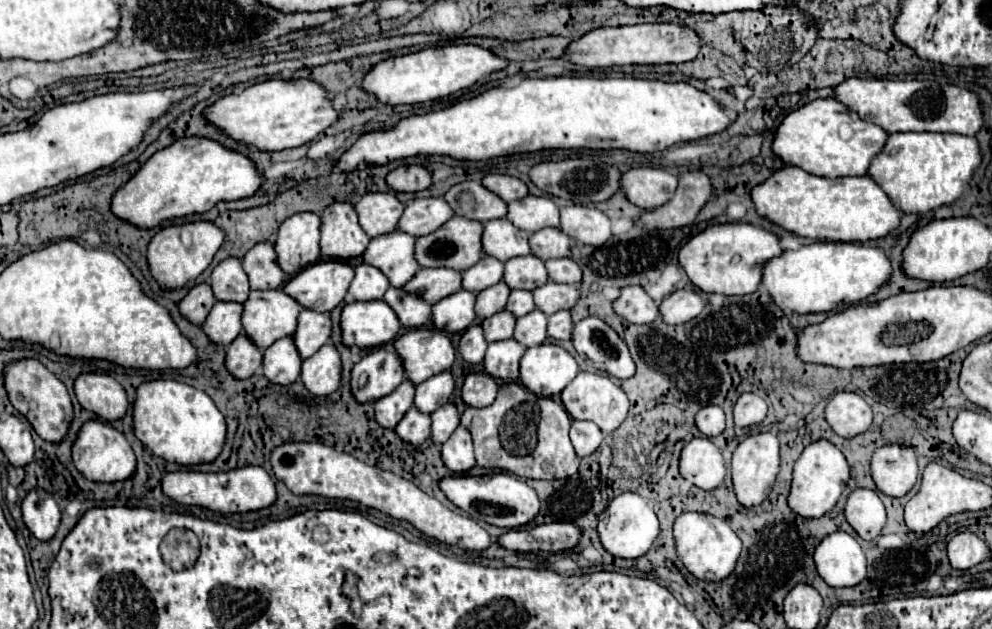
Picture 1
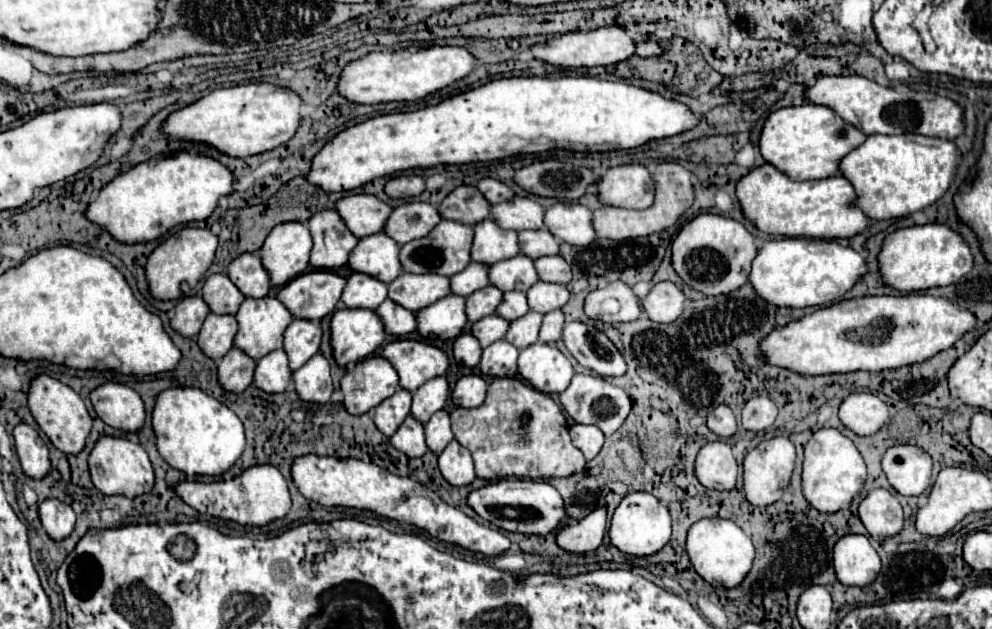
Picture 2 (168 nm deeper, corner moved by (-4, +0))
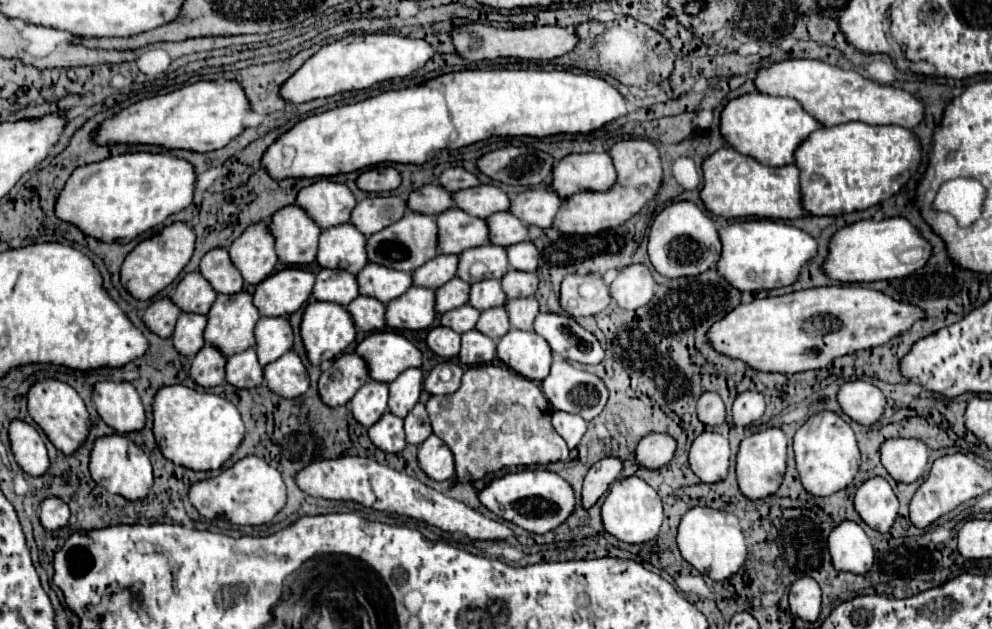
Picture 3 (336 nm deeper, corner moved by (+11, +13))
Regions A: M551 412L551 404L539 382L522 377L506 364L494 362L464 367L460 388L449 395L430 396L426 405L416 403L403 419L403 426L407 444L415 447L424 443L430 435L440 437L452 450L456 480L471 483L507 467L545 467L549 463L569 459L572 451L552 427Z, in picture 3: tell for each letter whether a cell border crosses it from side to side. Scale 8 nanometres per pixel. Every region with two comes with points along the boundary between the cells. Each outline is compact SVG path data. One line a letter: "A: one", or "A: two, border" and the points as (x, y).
A: two, border (425, 405), (429, 419), (433, 433)

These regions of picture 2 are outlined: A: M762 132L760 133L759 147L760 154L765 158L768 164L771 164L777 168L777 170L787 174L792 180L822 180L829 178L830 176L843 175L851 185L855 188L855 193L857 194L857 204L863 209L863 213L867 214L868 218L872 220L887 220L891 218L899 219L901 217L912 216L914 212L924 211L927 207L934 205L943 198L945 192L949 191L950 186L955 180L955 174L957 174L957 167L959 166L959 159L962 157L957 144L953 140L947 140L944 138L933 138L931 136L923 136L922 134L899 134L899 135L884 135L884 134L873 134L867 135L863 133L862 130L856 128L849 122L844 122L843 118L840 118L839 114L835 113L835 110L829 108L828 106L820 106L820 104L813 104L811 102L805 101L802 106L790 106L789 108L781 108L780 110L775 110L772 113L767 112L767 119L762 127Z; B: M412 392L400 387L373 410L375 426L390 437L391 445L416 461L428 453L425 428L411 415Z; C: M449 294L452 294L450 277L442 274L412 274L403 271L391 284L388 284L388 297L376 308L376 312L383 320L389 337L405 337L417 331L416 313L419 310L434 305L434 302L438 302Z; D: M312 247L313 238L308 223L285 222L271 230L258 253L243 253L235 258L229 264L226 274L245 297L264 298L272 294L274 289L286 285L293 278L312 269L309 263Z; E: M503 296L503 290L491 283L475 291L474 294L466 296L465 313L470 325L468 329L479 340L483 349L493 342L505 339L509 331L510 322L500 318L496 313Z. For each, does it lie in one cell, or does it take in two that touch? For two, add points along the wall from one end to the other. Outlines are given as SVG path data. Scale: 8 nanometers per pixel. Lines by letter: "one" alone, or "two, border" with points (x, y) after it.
A: two, border (867, 135), (839, 163), (840, 174)
B: two, border (409, 412), (399, 425), (390, 437)
C: two, border (387, 297), (402, 305), (416, 312)
D: two, border (258, 253), (260, 261), (269, 275), (270, 284), (273, 289)
E: two, border (496, 313), (481, 317), (469, 324)

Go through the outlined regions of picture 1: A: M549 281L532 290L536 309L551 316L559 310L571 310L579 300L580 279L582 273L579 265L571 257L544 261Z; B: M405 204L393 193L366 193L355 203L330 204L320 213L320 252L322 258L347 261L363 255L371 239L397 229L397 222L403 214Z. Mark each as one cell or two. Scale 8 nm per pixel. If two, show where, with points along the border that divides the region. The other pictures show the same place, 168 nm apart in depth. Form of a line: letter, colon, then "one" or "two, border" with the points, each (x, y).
A: two, border (549, 279), (563, 283), (577, 286)
B: two, border (353, 204), (360, 227), (372, 238)

